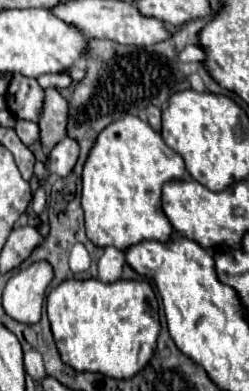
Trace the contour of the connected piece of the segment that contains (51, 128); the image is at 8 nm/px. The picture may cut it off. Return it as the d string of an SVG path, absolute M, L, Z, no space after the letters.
M46 89L46 101L42 107L42 119L40 119L40 143L44 147L44 153L48 155L56 143L60 143L68 133L68 119L66 119L66 111L68 111L68 101L56 91L56 89Z

